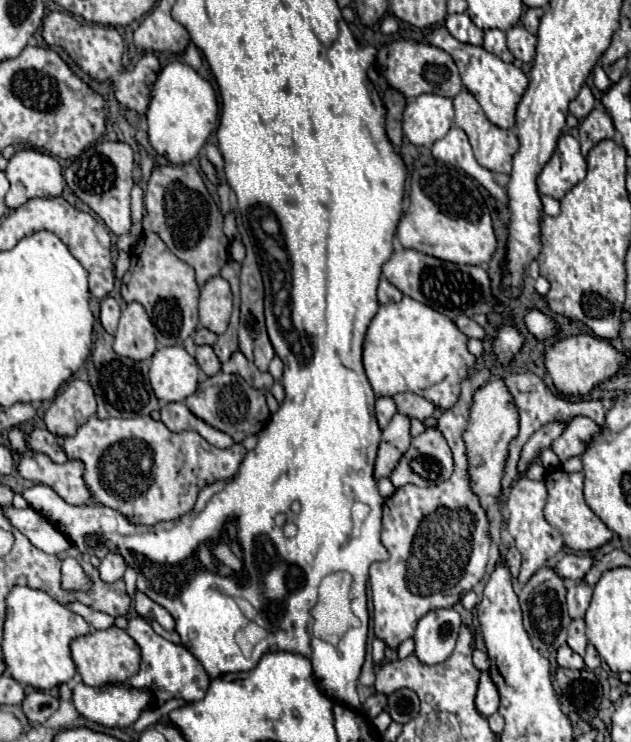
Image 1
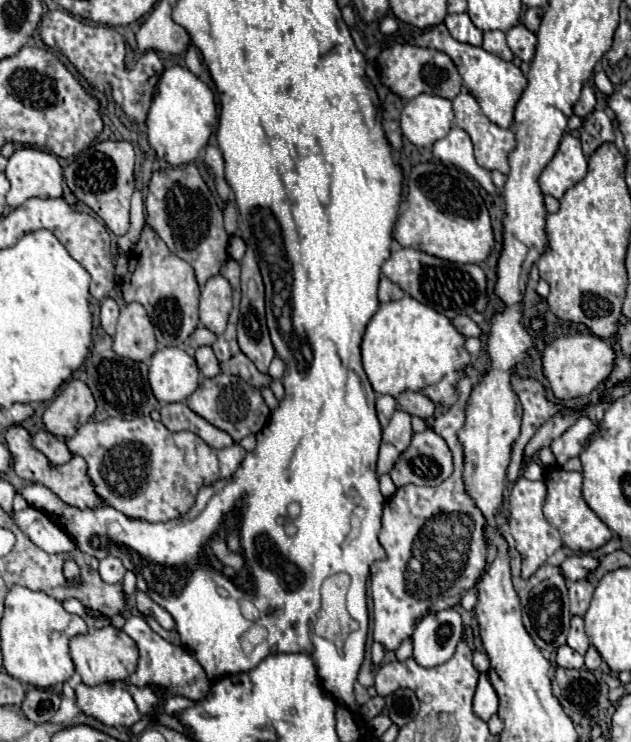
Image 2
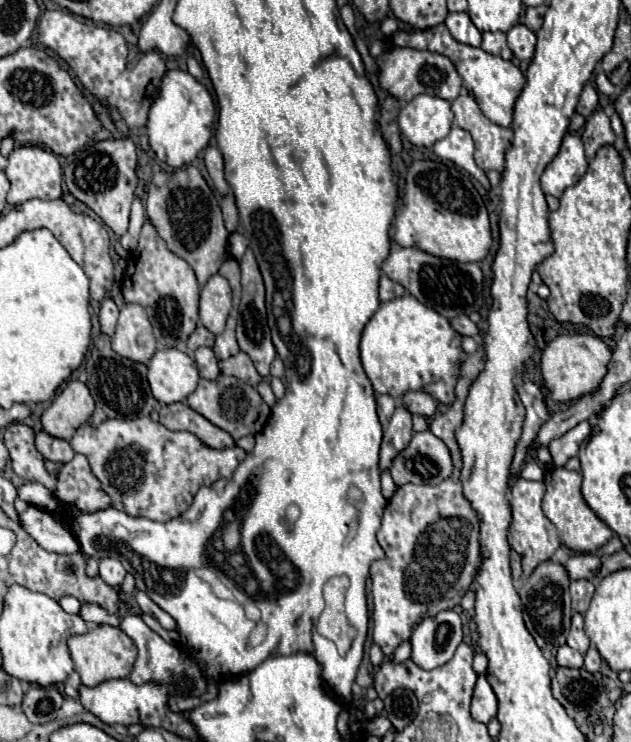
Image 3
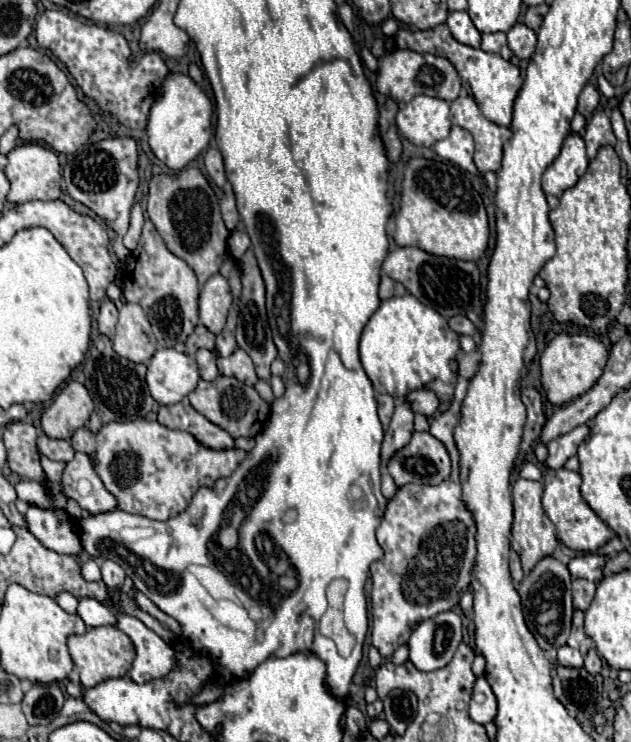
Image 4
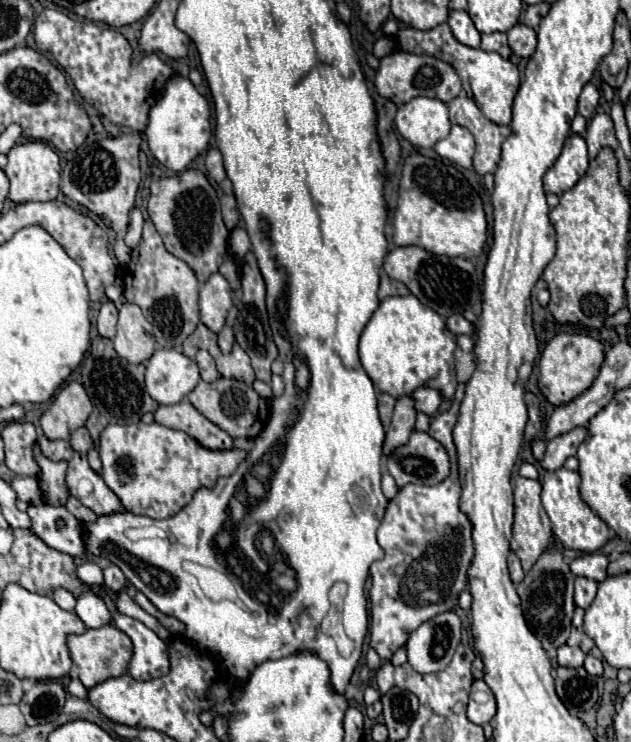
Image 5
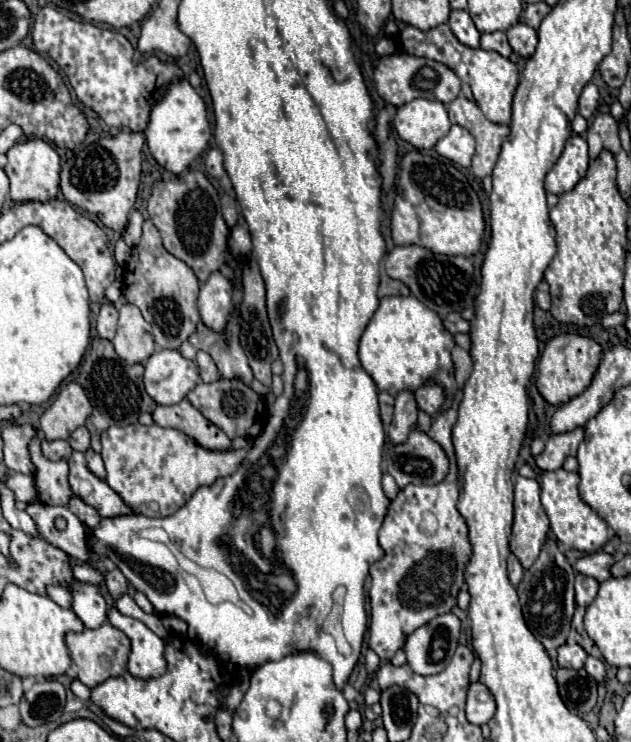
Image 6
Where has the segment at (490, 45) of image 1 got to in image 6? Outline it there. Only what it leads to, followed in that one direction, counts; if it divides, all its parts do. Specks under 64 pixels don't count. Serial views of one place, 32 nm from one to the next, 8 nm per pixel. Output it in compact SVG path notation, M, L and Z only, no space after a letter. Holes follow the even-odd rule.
M492 32L492 34L482 34L482 40L480 40L480 48L482 50L494 50L498 54L502 54L504 58L508 58L512 54L512 48L506 40L506 34L504 32Z

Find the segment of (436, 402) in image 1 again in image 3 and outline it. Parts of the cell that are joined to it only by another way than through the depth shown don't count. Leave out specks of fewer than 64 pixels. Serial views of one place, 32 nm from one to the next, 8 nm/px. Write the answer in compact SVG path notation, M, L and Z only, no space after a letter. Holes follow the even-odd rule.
M410 294L380 304L378 312L370 318L370 322L364 328L360 354L362 366L376 392L400 398L408 390L422 390L445 405L451 405L455 401L455 388L426 386L438 382L444 374L458 376L460 364L468 358L466 352L464 358L460 358L462 336L450 326L450 322Z

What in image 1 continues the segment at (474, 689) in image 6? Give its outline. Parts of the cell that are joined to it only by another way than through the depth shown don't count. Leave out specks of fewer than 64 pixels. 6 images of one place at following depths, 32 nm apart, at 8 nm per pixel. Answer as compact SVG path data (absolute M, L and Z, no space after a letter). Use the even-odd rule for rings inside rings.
M482 672L480 678L480 686L478 686L478 694L476 694L476 708L480 714L484 716L492 716L498 710L500 704L500 696L498 696L498 688L492 682L488 672Z

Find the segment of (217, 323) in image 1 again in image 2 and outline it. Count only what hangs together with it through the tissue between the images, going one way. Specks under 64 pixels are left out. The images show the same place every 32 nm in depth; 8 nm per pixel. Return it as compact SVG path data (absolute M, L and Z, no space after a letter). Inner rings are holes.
M212 276L202 288L200 296L200 322L214 334L226 330L228 314L232 310L232 290L226 278Z

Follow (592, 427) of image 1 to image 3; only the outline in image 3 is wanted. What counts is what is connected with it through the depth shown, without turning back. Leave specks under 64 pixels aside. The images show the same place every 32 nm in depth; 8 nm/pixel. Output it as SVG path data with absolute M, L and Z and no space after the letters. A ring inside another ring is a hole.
M584 420L584 422L576 424L572 430L568 430L564 436L552 440L552 444L548 448L550 448L550 454L552 454L554 466L564 466L568 462L568 458L578 456L580 444L590 434L592 434L592 424L588 420Z

